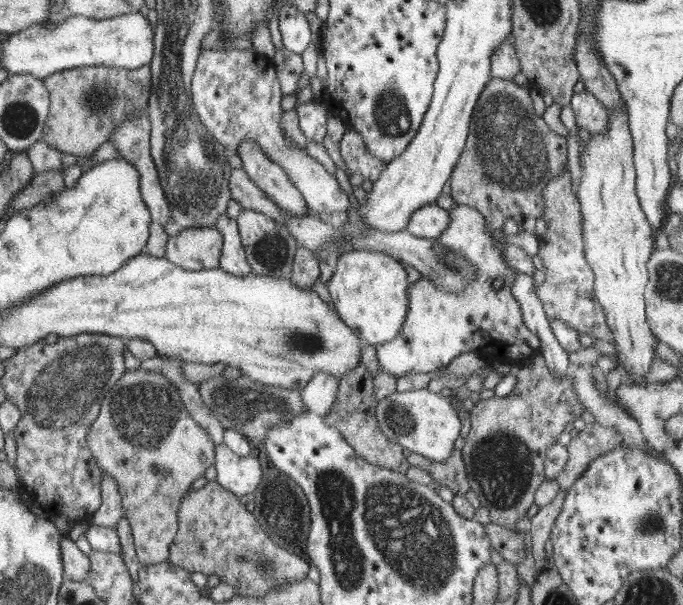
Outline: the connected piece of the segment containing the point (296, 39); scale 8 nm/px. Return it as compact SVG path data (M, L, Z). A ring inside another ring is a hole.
M285 3L279 10L279 24L285 50L301 56L312 40L312 28L305 13Z

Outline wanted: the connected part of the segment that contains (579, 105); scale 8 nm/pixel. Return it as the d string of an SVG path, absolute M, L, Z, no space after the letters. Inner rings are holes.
M576 92L572 98L572 110L577 126L585 128L590 134L603 133L607 129L610 114L590 92Z

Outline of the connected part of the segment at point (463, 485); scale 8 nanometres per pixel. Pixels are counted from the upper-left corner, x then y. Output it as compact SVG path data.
M460 406L460 418L463 419L463 432L460 433L460 442L456 443L455 452L444 462L436 462L423 455L411 453L408 462L426 469L434 477L435 482L448 486L454 493L468 494L472 490L471 479L468 478L467 462L464 462L463 442L471 429L469 412Z

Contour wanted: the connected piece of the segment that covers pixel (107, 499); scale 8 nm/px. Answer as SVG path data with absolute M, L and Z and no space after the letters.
M103 473L102 495L103 505L96 511L96 514L92 515L89 524L117 530L118 522L124 518L124 514L116 479L110 473Z

